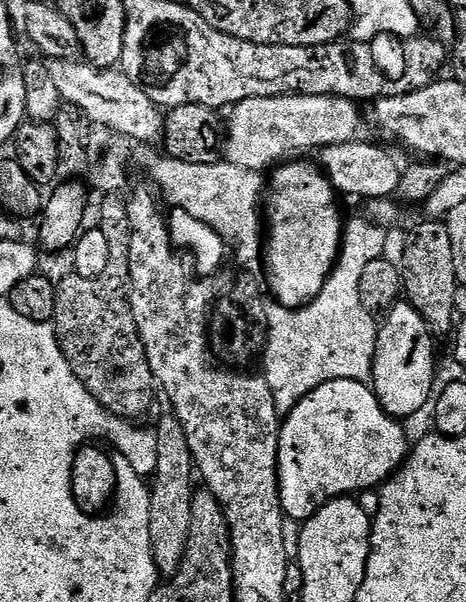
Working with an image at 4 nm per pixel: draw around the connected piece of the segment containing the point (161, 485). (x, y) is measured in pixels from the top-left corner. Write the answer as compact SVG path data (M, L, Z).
M171 414L164 415L154 424L158 436L158 462L155 475L150 480L150 542L157 573L161 577L170 578L179 570L188 549L194 465L182 422L178 422L178 418Z

